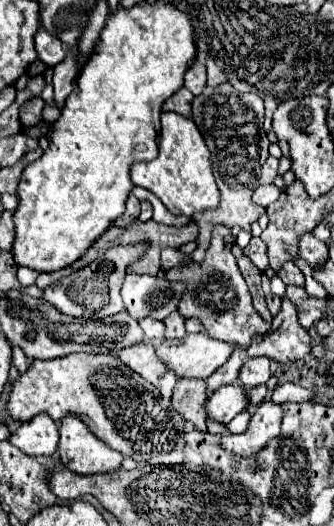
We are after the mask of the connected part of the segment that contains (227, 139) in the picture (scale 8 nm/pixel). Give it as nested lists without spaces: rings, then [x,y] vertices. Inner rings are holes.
[[[229,82],[215,86],[215,88],[205,88],[199,96],[193,100],[193,122],[201,130],[207,148],[211,150],[211,160],[213,160],[213,176],[219,182],[221,190],[221,204],[213,212],[199,212],[193,216],[193,220],[199,224],[201,234],[197,238],[199,246],[191,254],[195,262],[201,262],[205,258],[207,246],[209,246],[209,228],[215,224],[223,224],[227,228],[239,226],[245,232],[251,232],[251,224],[265,214],[263,206],[257,206],[251,202],[251,194],[259,186],[259,170],[263,162],[269,156],[269,140],[265,132],[247,132],[241,134],[241,128],[253,126],[255,130],[263,130],[263,100],[257,94],[243,94],[235,90]]]

